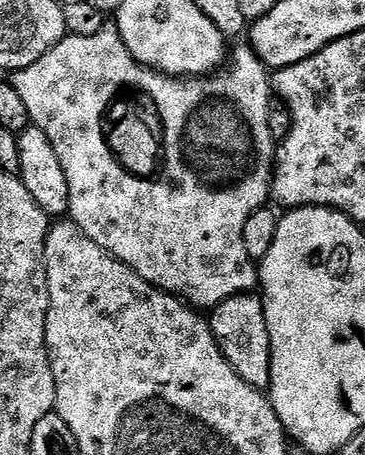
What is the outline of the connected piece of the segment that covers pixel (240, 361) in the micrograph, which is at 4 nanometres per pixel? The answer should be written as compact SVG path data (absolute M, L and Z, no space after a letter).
M254 292L232 296L209 311L208 321L228 365L247 384L265 391L270 384L270 337L261 297Z

